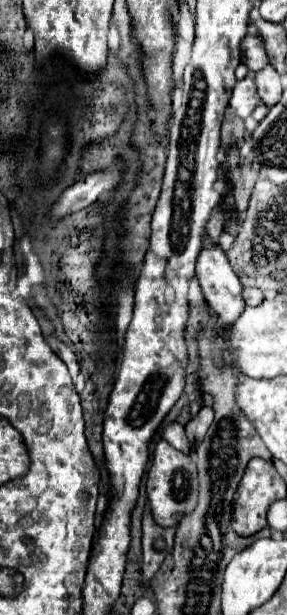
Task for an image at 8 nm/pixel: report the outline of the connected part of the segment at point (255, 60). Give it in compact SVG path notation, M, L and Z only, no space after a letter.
M245 36L245 40L241 42L241 50L243 50L243 62L249 66L249 70L257 72L269 64L265 44L259 36Z

